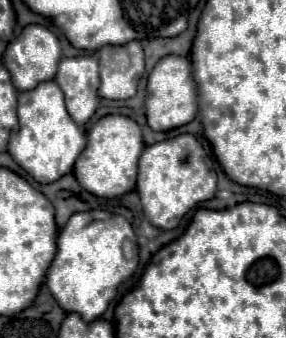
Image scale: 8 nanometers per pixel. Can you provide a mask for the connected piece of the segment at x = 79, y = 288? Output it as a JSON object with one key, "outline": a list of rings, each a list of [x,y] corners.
{"outline":[[[107,210],[75,212],[59,230],[57,254],[47,270],[45,284],[65,312],[77,312],[85,322],[93,322],[115,298],[117,286],[133,276],[137,264],[139,246],[135,232],[123,216]]]}

